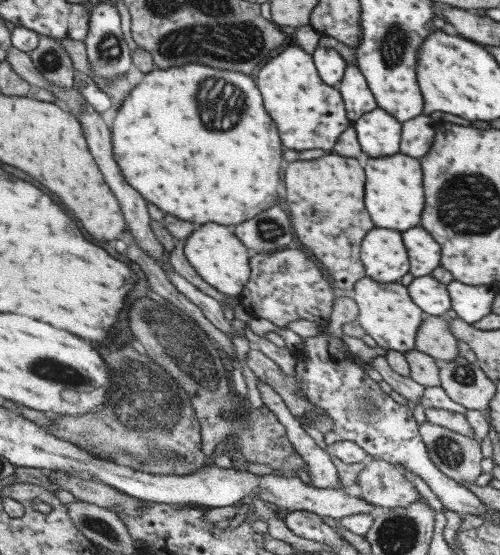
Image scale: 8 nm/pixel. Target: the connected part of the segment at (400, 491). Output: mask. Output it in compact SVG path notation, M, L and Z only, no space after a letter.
M372 460L357 475L357 483L362 491L359 497L365 502L382 507L383 509L392 507L408 507L419 499L419 494L406 477L400 472L400 467L389 464L384 460Z

